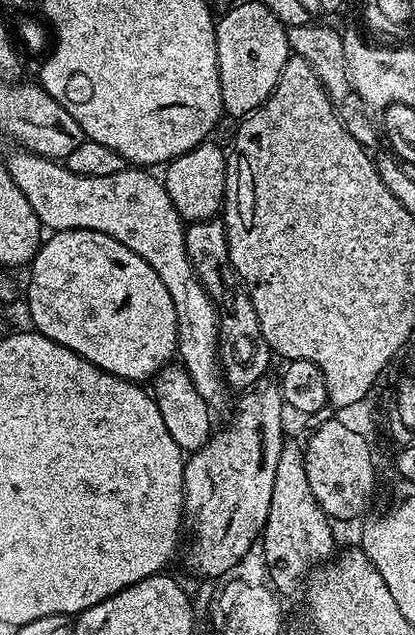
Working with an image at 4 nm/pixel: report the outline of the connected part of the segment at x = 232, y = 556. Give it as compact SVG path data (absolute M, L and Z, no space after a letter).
M275 377L259 378L251 388L245 389L240 398L240 411L229 426L215 431L201 450L191 451L184 463L184 516L187 529L192 529L192 547L184 562L204 578L231 575L231 570L247 556L252 545L264 533L266 516L270 512L270 492L274 492L274 471L286 441L284 414L286 407Z

